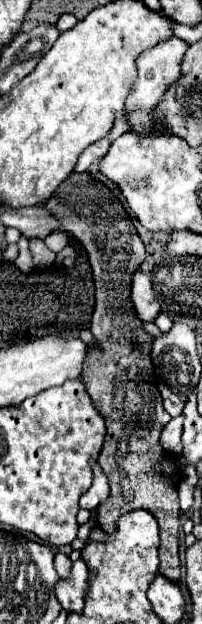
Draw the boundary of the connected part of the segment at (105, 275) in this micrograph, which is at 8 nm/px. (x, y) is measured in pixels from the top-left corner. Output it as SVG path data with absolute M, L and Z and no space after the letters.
M72 173L68 177L68 181L64 181L58 187L56 195L48 203L44 203L44 207L60 219L62 229L72 233L82 243L82 247L86 249L86 253L90 257L90 265L92 265L92 273L94 273L96 309L94 309L94 315L92 315L90 331L94 333L94 337L96 337L96 341L100 343L102 349L98 351L98 349L90 347L90 355L88 355L88 363L86 363L86 375L88 375L88 393L92 397L92 403L106 421L104 441L108 445L102 445L102 451L98 455L98 465L102 467L102 471L108 475L108 481L110 481L110 497L104 503L100 503L100 507L98 507L98 525L106 533L114 533L116 525L118 525L118 519L124 513L134 511L134 509L144 509L144 511L152 513L158 521L158 527L160 527L160 567L158 567L158 573L164 575L168 581L178 583L180 581L178 505L176 503L166 503L166 479L178 469L178 465L174 465L176 459L162 449L160 433L154 433L154 431L162 431L164 425L172 417L164 411L160 391L156 391L156 375L154 375L154 365L152 365L152 357L150 357L154 337L144 331L144 323L136 315L136 311L132 307L132 301L130 301L132 275L142 265L142 261L146 257L144 243L138 237L136 227L132 225L132 221L128 217L128 243L126 243L128 247L126 247L126 265L124 265L124 215L128 215L128 213L124 211L122 203L114 197L114 193L110 189L106 189L104 185L100 185L98 181L94 181L88 173L82 173L82 175Z

